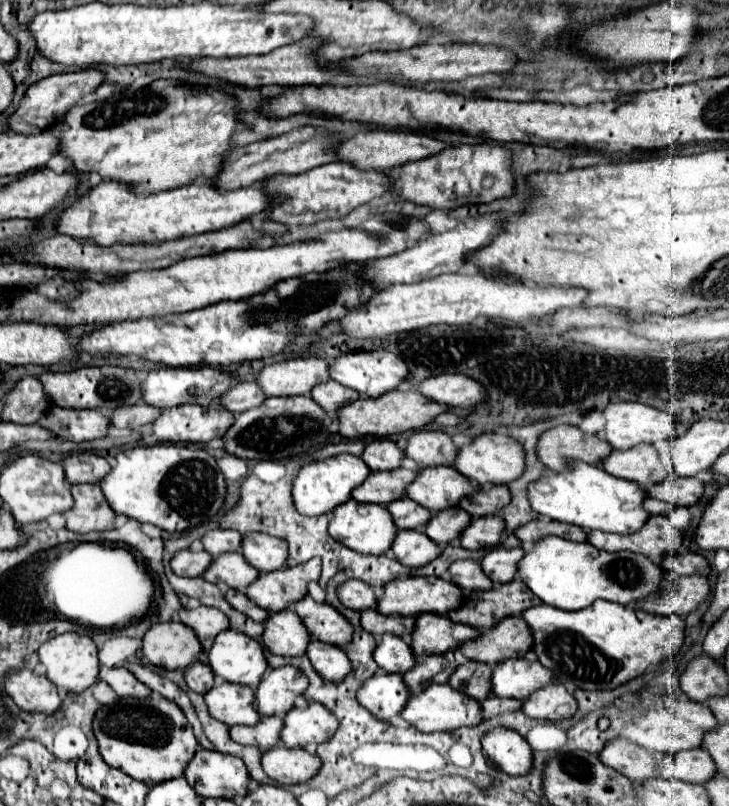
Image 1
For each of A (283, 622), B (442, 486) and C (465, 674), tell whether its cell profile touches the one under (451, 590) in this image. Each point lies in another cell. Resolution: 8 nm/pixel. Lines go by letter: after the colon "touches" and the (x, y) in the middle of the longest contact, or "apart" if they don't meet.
A: apart
B: apart
C: apart

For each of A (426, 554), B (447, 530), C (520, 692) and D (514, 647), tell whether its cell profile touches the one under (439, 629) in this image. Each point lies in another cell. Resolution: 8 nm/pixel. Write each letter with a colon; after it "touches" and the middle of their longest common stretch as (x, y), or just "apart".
A: apart
B: apart
C: apart
D: touches (467, 640)

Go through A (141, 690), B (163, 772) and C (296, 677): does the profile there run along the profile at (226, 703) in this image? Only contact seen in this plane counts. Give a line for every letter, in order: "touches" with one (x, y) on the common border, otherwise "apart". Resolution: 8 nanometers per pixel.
A: apart
B: apart
C: touches (254, 703)

